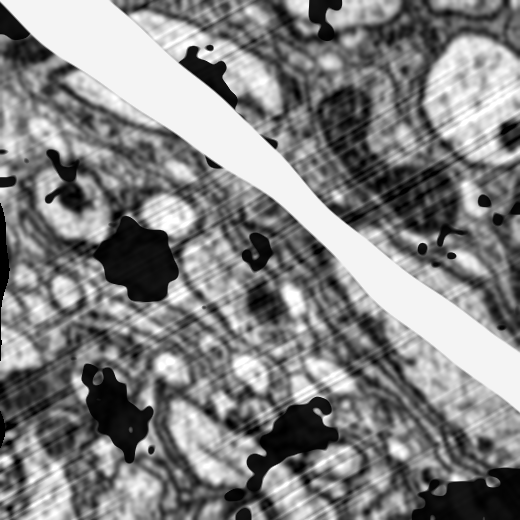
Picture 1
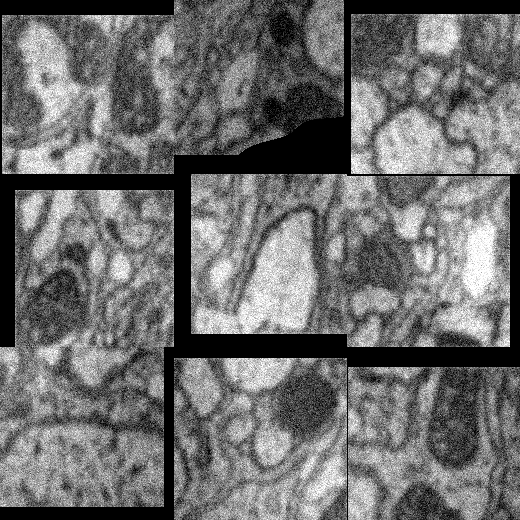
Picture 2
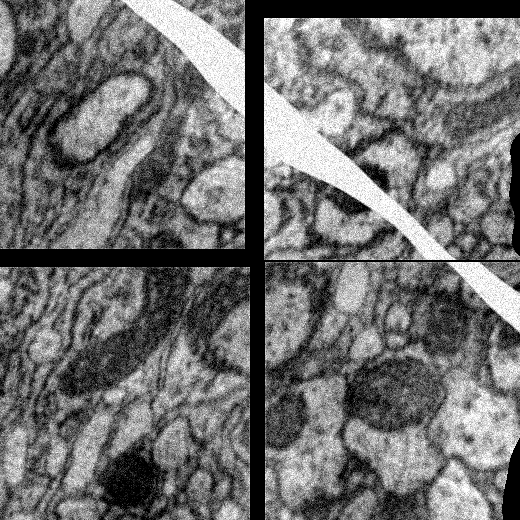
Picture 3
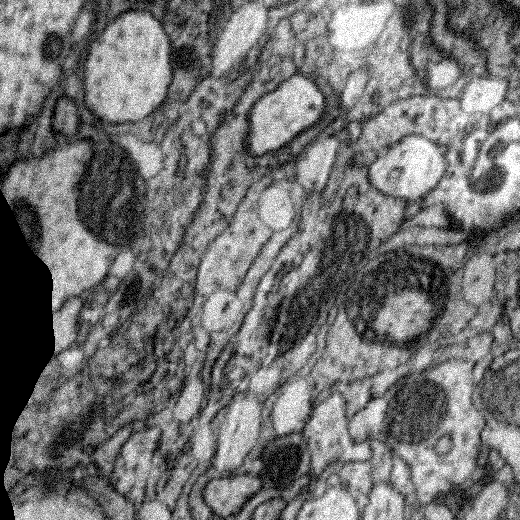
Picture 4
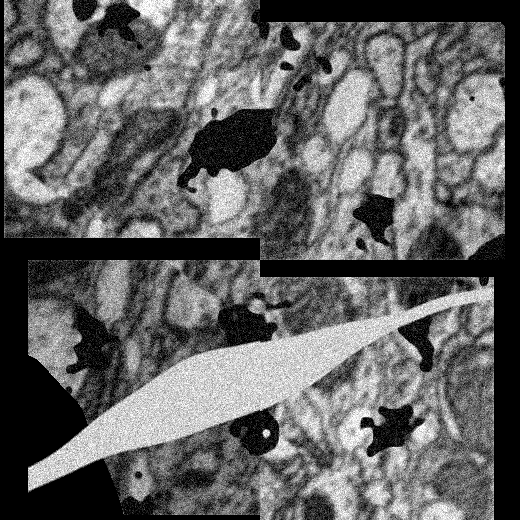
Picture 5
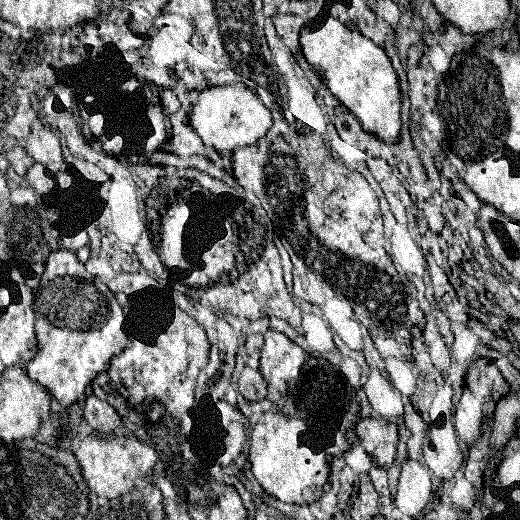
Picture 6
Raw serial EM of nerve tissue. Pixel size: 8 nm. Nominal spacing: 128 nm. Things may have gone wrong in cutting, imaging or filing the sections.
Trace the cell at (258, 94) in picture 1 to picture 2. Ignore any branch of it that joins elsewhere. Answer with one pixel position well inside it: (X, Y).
(275, 309)

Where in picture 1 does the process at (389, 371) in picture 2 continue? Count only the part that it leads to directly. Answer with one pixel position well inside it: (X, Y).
(170, 216)

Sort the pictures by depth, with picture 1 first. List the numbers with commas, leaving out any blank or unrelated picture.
1, 5, 4, 3, 6, 2

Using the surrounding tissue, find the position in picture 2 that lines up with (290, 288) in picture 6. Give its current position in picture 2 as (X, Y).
(287, 510)

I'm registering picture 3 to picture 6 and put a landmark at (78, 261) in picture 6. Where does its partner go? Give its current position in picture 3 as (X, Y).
(391, 340)

